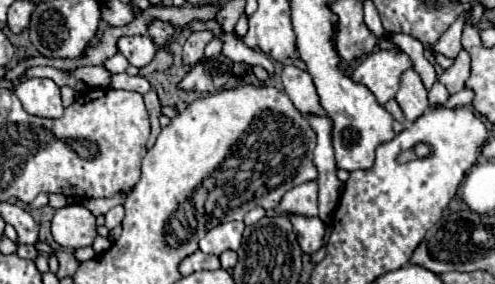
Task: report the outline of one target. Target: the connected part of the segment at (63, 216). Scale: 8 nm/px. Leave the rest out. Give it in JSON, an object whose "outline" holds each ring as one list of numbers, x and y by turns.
{"outline":[[66,205,56,209,52,235,64,249,80,249,96,239,96,217,84,205]]}

